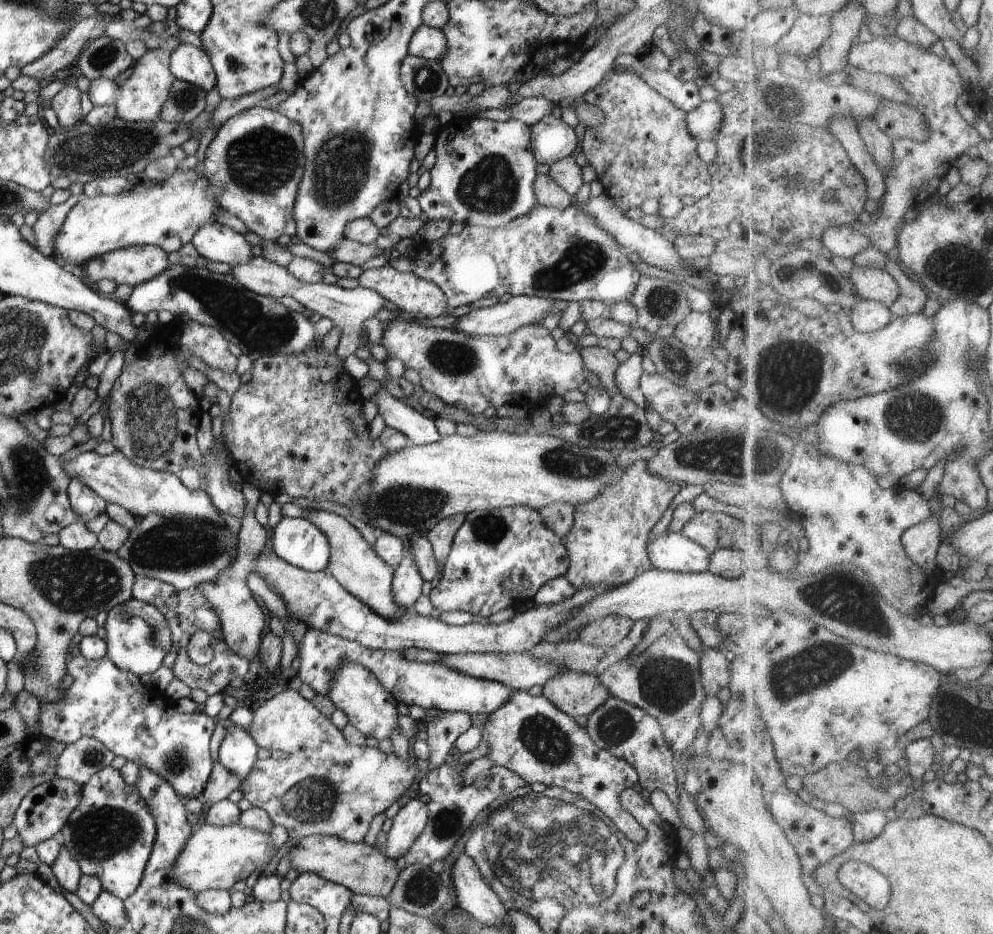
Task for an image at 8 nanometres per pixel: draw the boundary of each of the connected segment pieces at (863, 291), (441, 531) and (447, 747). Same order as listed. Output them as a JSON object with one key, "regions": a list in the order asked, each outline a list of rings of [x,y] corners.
{"regions":[[[[855,266],[851,278],[860,298],[882,301],[891,307],[901,295],[901,286],[886,268]]],[[[457,514],[453,517],[443,518],[437,522],[427,533],[428,540],[433,548],[434,556],[437,558],[437,573],[430,581],[431,587],[434,589],[435,584],[440,582],[443,575],[443,567],[445,566],[446,557],[451,551],[454,535],[459,526],[465,521],[465,514]]],[[[442,711],[442,714],[427,719],[423,729],[427,732],[431,750],[429,770],[451,759],[455,753],[456,739],[471,726],[470,715],[460,711]]]]}

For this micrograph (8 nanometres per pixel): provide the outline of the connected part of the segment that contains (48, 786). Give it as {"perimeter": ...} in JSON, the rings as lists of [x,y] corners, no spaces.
{"perimeter":[[[54,778],[51,781],[35,786],[20,801],[14,812],[13,823],[18,836],[25,846],[36,846],[61,832],[70,813],[80,804],[82,789],[79,784],[68,779]]]}

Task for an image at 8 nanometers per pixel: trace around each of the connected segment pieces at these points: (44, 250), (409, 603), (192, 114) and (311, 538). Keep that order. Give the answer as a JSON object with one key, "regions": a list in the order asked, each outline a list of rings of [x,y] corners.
{"regions":[[[[70,195],[69,198],[59,205],[50,206],[38,217],[36,223],[31,226],[36,239],[36,249],[43,255],[52,257],[54,252],[55,235],[66,220],[67,212],[80,200],[80,196]]],[[[408,550],[407,557],[395,568],[392,582],[394,602],[403,609],[414,609],[414,603],[422,594],[423,578]]],[[[175,79],[159,118],[171,123],[190,123],[206,108],[206,96],[201,88]]],[[[282,517],[272,528],[271,549],[288,564],[316,572],[328,566],[331,548],[326,535],[304,518]]]]}

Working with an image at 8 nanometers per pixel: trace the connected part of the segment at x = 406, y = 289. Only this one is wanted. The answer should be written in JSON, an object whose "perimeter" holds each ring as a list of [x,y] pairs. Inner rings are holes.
{"perimeter":[[[391,263],[382,267],[377,264],[371,265],[369,269],[363,270],[357,279],[360,286],[375,290],[385,300],[394,302],[400,312],[408,312],[414,319],[433,319],[447,310],[447,298],[441,288],[438,288],[433,282],[421,279],[414,273],[400,272]]]}

